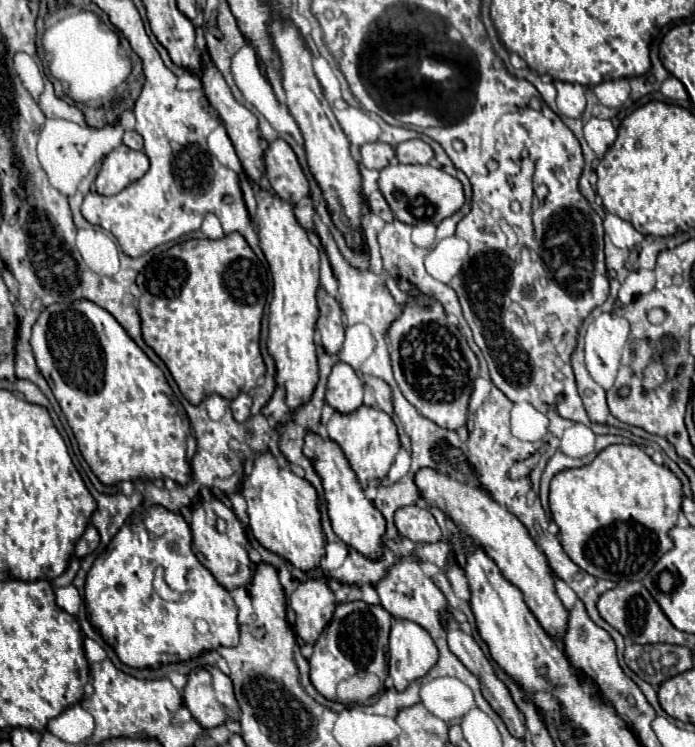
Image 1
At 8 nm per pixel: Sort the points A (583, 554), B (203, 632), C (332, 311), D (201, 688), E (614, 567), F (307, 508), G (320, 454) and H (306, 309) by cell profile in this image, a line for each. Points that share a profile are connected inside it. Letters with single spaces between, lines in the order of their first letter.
A E
B
C
D
F
G
H

